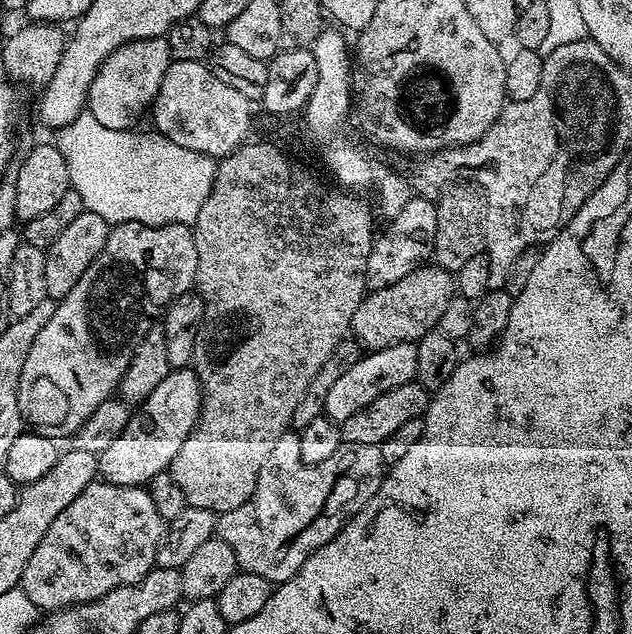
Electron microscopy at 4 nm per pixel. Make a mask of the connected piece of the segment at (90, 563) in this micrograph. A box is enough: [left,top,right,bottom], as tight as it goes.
[19,481,165,613]

